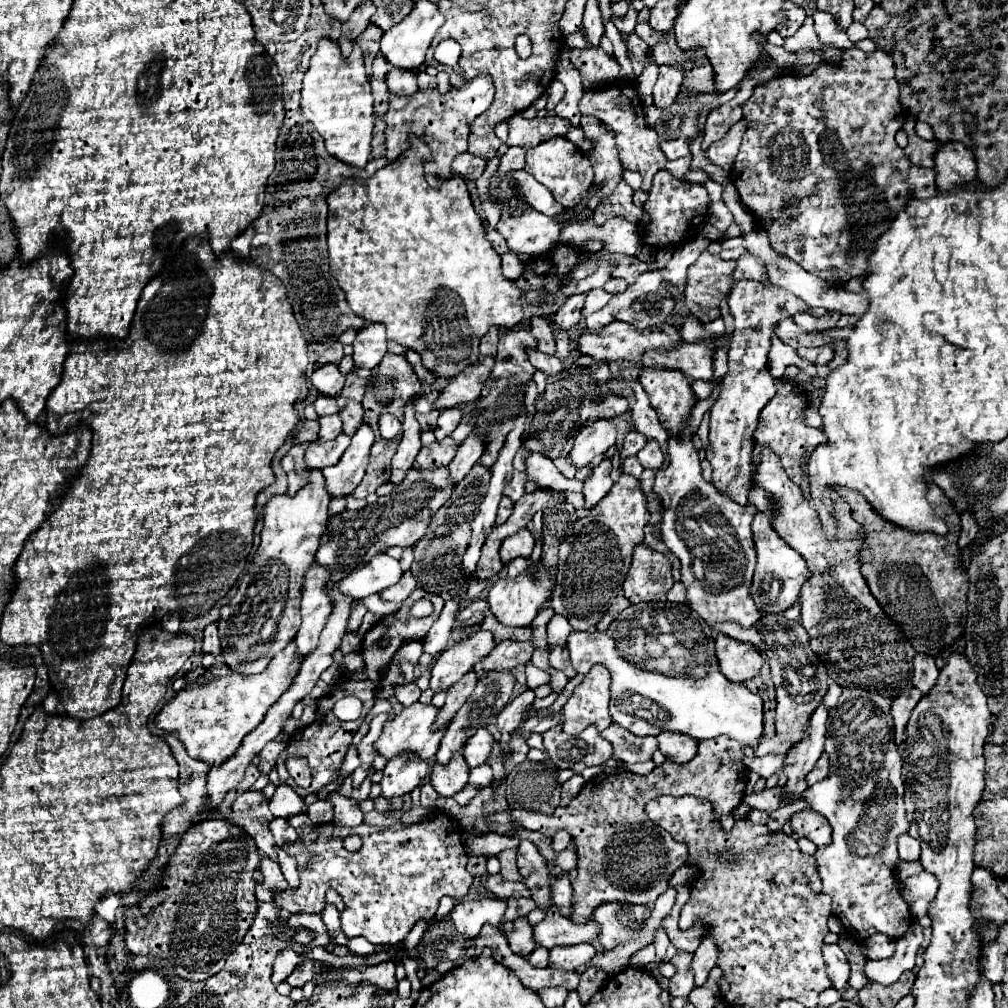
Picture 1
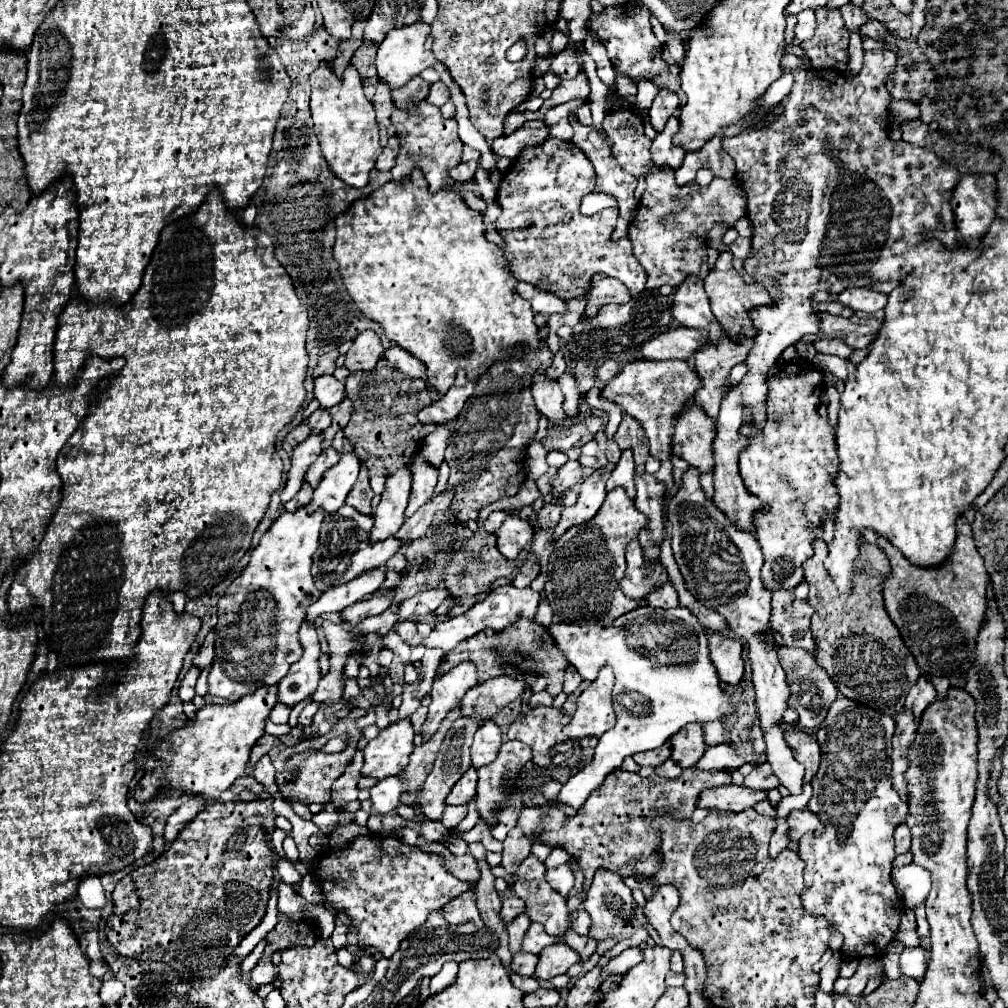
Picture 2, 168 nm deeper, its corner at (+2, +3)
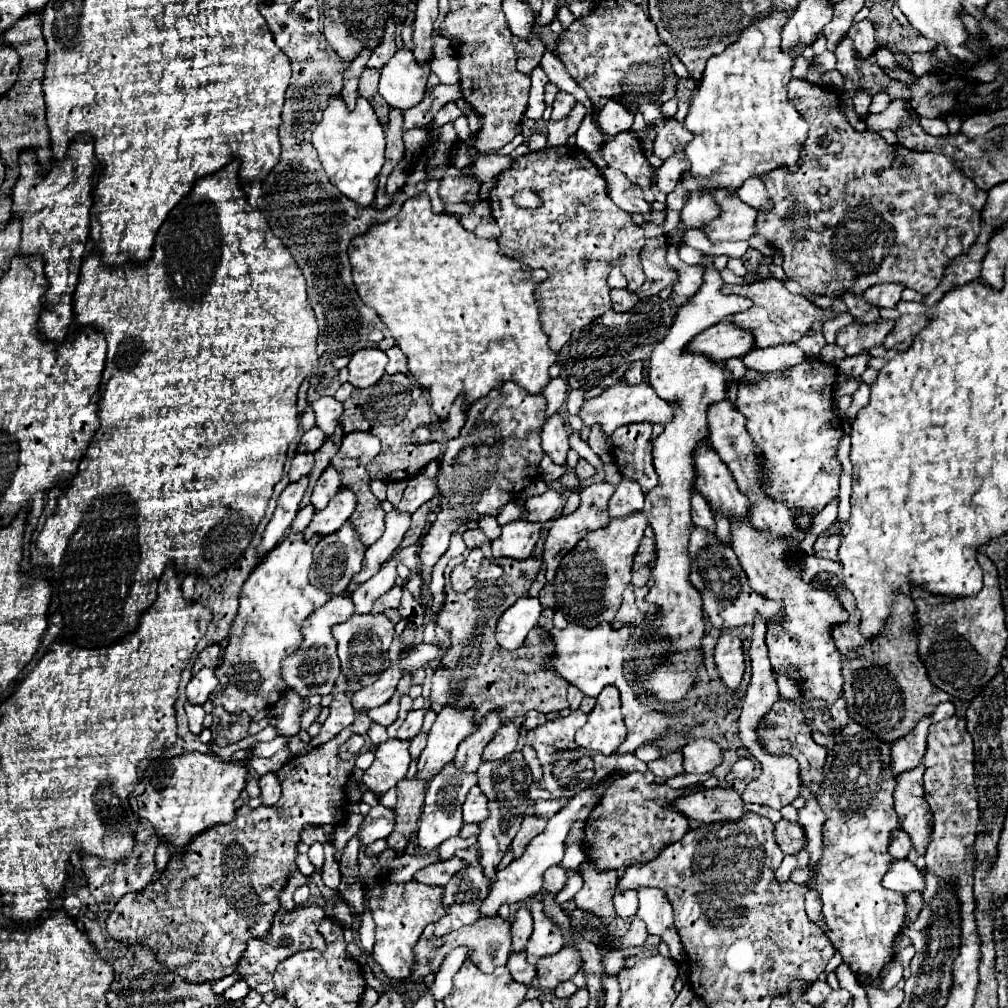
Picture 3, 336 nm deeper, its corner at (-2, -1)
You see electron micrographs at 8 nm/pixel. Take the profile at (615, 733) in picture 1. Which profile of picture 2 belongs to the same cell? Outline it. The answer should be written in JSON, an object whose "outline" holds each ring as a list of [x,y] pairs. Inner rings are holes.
{"outline":[[[664,742],[660,748],[646,750],[646,752],[636,752],[632,758],[634,758],[634,762],[636,762],[638,766],[658,766],[658,764],[662,764],[666,758],[670,758],[670,744]]]}

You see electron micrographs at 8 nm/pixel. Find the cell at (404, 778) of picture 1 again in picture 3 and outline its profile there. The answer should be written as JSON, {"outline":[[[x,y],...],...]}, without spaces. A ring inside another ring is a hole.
{"outline":[[[378,804],[376,808],[370,808],[370,812],[364,818],[364,822],[360,824],[360,830],[356,836],[358,836],[360,844],[364,844],[368,848],[376,840],[388,838],[392,830],[394,830],[394,812],[390,808],[384,808],[382,804]]]}

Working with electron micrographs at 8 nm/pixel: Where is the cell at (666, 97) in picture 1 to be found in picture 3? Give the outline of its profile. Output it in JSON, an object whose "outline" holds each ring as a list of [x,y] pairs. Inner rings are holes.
{"outline":[[[670,118],[668,124],[664,124],[664,128],[660,128],[660,132],[656,132],[654,154],[660,160],[668,160],[678,148],[686,146],[688,142],[692,142],[692,134],[684,128],[684,124]]]}

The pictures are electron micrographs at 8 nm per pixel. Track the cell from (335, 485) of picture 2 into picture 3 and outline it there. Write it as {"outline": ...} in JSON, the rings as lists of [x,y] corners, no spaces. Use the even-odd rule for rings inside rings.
{"outline":[[[348,488],[340,490],[330,500],[328,508],[324,508],[324,512],[316,512],[314,514],[312,522],[304,530],[304,538],[310,540],[312,536],[328,536],[328,534],[334,534],[336,530],[340,530],[346,524],[346,520],[354,512],[354,506],[356,506],[354,492],[348,490]]]}

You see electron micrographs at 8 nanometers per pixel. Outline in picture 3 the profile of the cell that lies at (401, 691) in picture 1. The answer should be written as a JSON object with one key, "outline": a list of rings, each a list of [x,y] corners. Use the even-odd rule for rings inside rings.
{"outline":[[[414,710],[414,712],[408,712],[406,720],[402,722],[402,726],[398,728],[398,740],[412,740],[420,728],[422,728],[422,720],[424,720],[424,714],[426,710]]]}

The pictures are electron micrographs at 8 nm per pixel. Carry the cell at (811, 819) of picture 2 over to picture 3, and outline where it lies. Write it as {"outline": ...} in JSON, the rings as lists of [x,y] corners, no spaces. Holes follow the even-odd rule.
{"outline":[[[780,820],[774,824],[774,834],[776,834],[776,844],[784,854],[796,854],[804,848],[804,830],[788,820]]]}

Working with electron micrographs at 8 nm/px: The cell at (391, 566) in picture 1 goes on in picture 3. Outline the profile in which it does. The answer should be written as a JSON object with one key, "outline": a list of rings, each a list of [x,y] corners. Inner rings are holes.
{"outline":[[[338,594],[304,622],[304,628],[302,628],[304,642],[300,646],[300,652],[304,650],[306,654],[292,654],[282,662],[282,680],[286,682],[288,690],[296,692],[302,698],[304,696],[308,698],[308,696],[314,696],[314,694],[320,694],[320,696],[330,694],[330,690],[334,686],[334,680],[340,674],[340,662],[338,662],[338,654],[336,654],[338,644],[332,638],[332,626],[348,620],[352,614],[354,614],[352,600],[344,594]]]}

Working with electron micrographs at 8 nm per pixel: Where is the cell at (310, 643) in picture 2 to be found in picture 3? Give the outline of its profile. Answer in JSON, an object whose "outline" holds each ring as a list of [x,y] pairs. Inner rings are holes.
{"outline":[[[284,692],[280,696],[280,700],[276,702],[276,730],[278,736],[284,736],[286,742],[292,740],[292,736],[296,736],[300,732],[300,714],[304,712],[302,708],[302,698],[296,696],[294,692]]]}

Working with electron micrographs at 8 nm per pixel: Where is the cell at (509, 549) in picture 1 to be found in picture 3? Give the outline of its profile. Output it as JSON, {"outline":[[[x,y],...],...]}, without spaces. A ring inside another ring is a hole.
{"outline":[[[524,520],[510,522],[502,526],[502,534],[492,540],[492,556],[494,558],[514,558],[524,560],[532,554],[542,528],[536,528],[536,524],[524,524]]]}

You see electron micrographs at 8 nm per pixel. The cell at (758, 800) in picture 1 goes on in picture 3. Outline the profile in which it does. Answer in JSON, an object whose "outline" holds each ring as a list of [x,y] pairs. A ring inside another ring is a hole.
{"outline":[[[698,788],[672,804],[682,816],[698,822],[736,820],[744,814],[744,802],[732,788]]]}

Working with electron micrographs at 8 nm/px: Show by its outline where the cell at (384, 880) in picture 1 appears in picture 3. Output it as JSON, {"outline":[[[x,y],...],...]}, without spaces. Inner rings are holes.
{"outline":[[[382,876],[372,888],[366,888],[364,894],[368,896],[372,918],[376,922],[376,946],[372,956],[390,980],[402,984],[412,976],[412,968],[416,964],[414,946],[422,930],[444,916],[442,888],[426,886],[416,880],[410,880],[406,884],[392,884]]]}

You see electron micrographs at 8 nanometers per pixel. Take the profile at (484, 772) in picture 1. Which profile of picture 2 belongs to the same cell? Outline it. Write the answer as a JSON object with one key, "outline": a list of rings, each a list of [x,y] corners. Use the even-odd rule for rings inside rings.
{"outline":[[[474,798],[468,802],[468,814],[466,814],[466,818],[460,822],[460,830],[470,830],[476,822],[478,822],[478,818],[480,818],[480,814],[478,814],[478,810],[476,810],[476,804],[474,804]]]}

